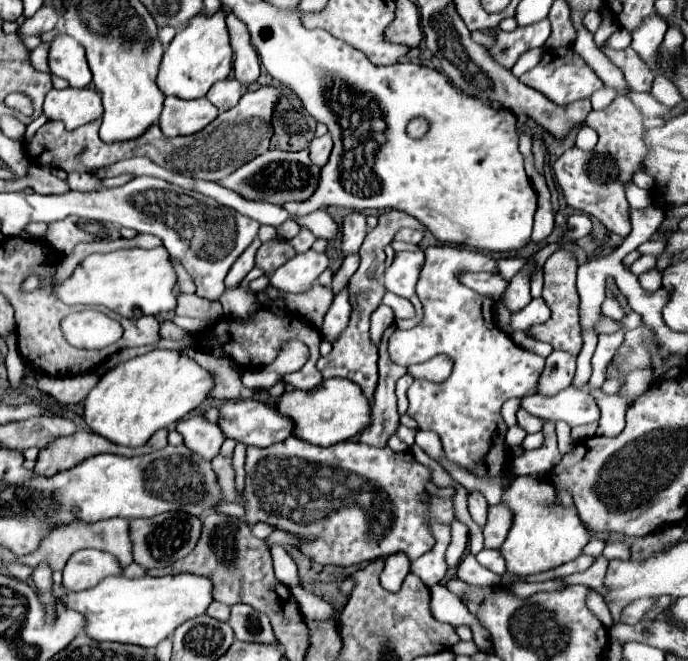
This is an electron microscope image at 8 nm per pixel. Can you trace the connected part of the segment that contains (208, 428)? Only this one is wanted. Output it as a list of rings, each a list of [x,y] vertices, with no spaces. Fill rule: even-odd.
[[[193,415],[179,421],[177,431],[183,437],[183,445],[207,461],[219,455],[219,447],[225,441],[217,423],[207,423],[201,415]]]

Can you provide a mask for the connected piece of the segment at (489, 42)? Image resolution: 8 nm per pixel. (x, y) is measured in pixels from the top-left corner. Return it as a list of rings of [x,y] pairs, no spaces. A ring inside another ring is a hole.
[[[473,31],[473,33],[471,33],[471,37],[473,37],[473,41],[475,41],[475,43],[479,43],[479,45],[481,45],[481,47],[485,47],[485,49],[491,49],[491,47],[495,45],[495,35],[493,35],[493,33]]]

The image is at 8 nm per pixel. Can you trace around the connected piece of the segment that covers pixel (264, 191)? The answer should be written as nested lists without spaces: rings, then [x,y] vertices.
[[[269,149],[267,153],[239,167],[227,179],[221,179],[219,185],[239,193],[249,201],[269,201],[273,205],[283,205],[289,201],[307,201],[315,193],[315,187],[319,185],[319,171],[321,167],[311,163],[307,149],[297,153]]]

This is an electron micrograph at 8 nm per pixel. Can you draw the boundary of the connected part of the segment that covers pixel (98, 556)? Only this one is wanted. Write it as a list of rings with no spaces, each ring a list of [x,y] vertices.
[[[83,549],[71,555],[63,569],[63,587],[67,591],[83,591],[95,587],[107,575],[119,575],[117,559],[99,549]]]

